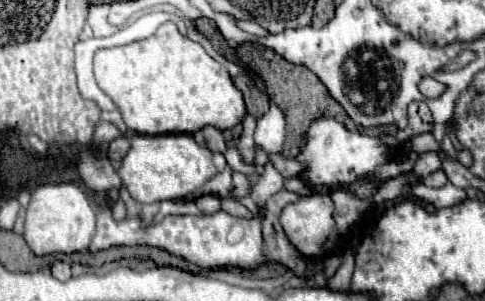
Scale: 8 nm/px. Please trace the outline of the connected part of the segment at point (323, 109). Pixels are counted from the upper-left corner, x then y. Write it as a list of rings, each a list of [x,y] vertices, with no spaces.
[[[246,42],[242,46],[238,46],[238,58],[248,64],[250,68],[254,66],[258,70],[258,74],[262,76],[262,80],[268,84],[266,92],[270,96],[270,100],[276,102],[278,108],[282,108],[284,116],[286,116],[286,142],[284,142],[284,148],[282,148],[282,156],[292,160],[300,154],[300,150],[304,148],[306,144],[306,130],[308,126],[326,116],[326,118],[336,118],[338,122],[342,122],[346,128],[352,128],[354,130],[354,122],[350,120],[350,116],[344,112],[344,108],[328,94],[326,86],[320,82],[320,78],[310,72],[308,68],[304,66],[296,66],[296,64],[290,64],[286,62],[282,56],[274,54],[272,52],[272,58],[270,58],[270,50],[264,50],[262,48],[262,56],[260,56],[260,46],[254,44],[254,42]]]

